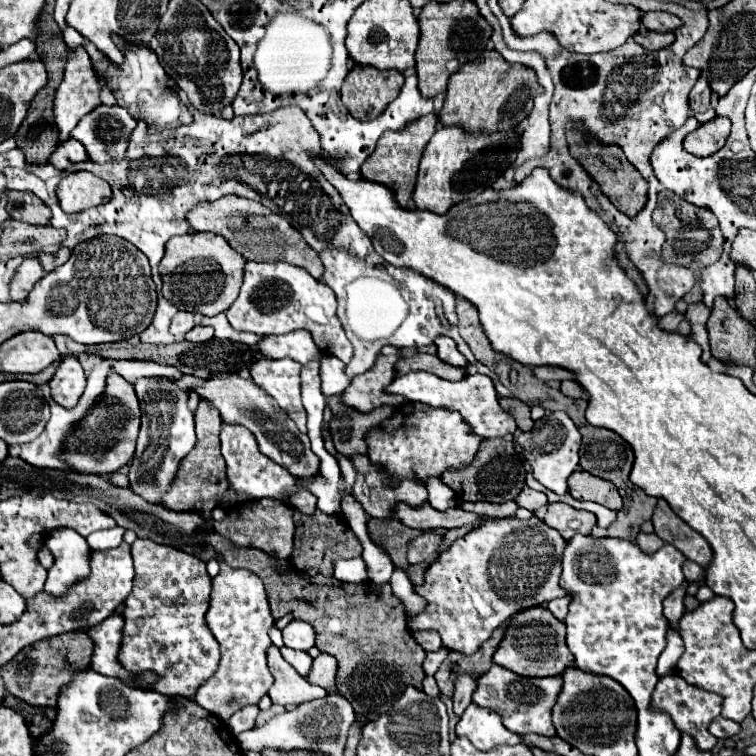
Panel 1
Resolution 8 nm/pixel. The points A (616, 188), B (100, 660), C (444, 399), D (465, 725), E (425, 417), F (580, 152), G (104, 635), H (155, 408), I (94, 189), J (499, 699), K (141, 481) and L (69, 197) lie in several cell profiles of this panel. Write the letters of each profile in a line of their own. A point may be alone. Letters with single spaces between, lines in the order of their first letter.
A F
B G
C
D
E
H K
I L
J

